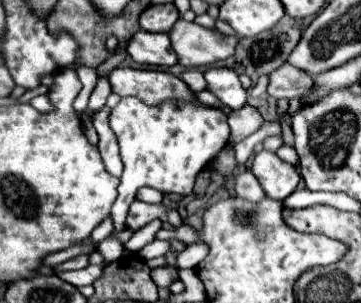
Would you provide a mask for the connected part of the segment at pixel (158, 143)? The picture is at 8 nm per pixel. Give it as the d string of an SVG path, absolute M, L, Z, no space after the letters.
M122 98L110 114L110 126L118 134L124 174L118 186L118 198L112 204L112 236L126 230L128 208L136 190L152 186L156 190L188 196L194 188L198 172L228 144L230 128L226 114L196 102L164 102L162 106L146 106L138 98Z

